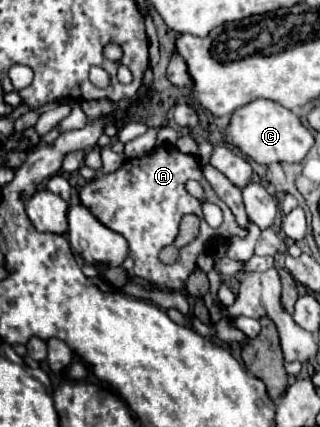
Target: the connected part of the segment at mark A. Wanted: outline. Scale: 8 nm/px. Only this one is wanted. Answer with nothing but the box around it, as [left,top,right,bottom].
[81,147,247,291]

